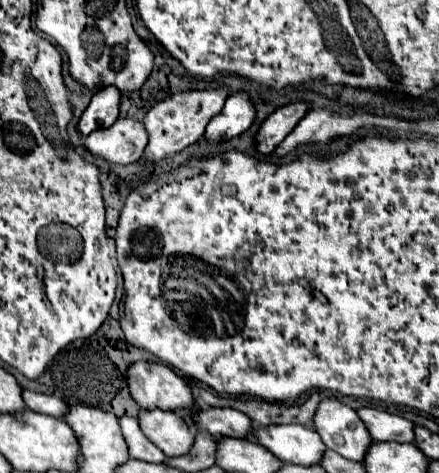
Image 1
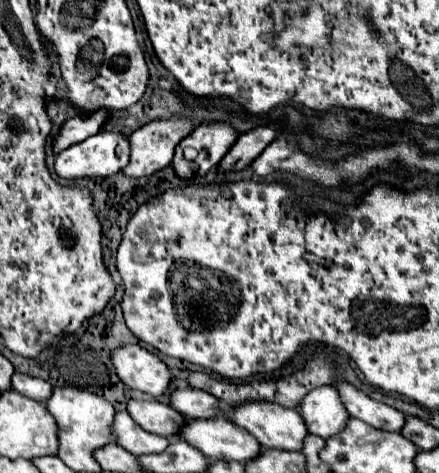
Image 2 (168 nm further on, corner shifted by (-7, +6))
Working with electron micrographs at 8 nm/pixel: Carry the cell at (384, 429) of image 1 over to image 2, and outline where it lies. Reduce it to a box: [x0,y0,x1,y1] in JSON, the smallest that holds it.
[336,382,406,432]

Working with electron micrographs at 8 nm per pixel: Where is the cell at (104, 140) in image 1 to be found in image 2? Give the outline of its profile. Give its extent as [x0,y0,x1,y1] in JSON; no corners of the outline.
[56,130,130,180]

